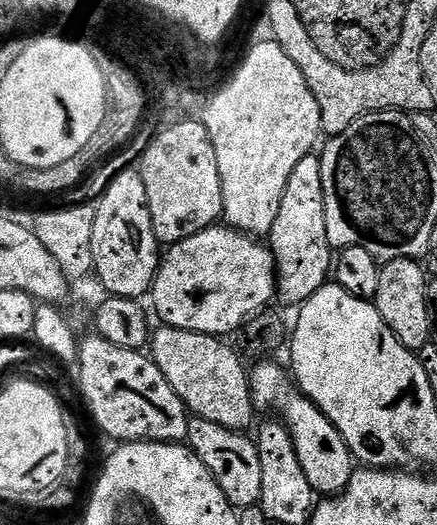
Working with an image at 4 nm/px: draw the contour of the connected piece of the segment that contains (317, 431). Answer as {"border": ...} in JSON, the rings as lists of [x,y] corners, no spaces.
{"border":[[[270,363],[255,364],[258,366],[252,369],[252,376],[249,378],[255,406],[259,410],[275,409],[279,413],[275,414],[290,433],[296,447],[296,459],[300,459],[300,467],[304,467],[304,475],[308,475],[308,483],[314,488],[315,494],[341,493],[350,482],[356,462],[351,457],[350,449],[344,443],[340,431],[336,431],[334,424],[306,398],[305,393],[296,388],[285,368],[282,370],[278,365],[266,364]]]}

